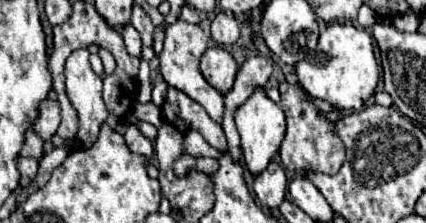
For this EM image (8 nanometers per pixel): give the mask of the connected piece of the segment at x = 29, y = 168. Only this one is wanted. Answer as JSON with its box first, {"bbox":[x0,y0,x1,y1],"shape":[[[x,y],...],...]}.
{"bbox":[17,158,39,186],"shape":[[[19,158],[17,164],[19,164],[19,170],[21,170],[21,180],[19,180],[19,184],[21,184],[21,186],[31,184],[31,180],[35,178],[35,172],[39,170],[39,162],[37,162],[35,158]]]}

